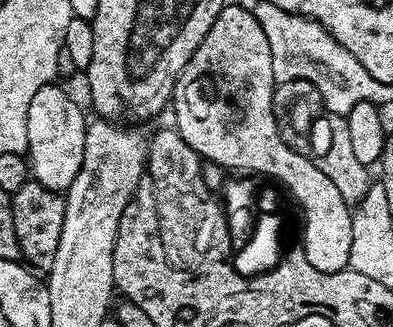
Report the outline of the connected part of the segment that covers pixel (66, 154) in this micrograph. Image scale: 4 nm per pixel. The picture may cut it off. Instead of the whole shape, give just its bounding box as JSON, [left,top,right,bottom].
[27,83,87,193]

